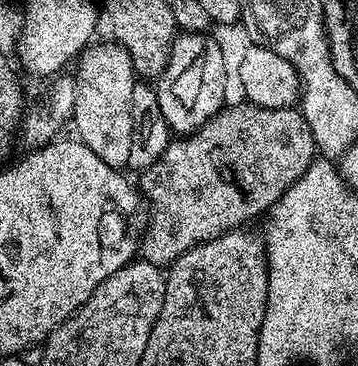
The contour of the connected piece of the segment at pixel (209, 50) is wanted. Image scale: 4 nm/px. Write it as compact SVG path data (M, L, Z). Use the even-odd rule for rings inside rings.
M179 32L170 44L166 70L156 88L160 111L175 134L193 132L218 113L226 97L226 57L217 39L206 33Z

